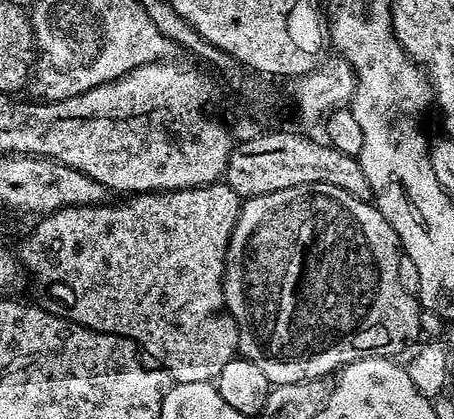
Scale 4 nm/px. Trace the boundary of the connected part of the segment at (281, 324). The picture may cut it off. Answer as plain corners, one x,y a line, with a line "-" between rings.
310,182
247,198
240,206
240,214
224,256
224,306
236,324
239,356
258,363
268,382
275,386
327,378
335,374
345,363
353,360
354,355
396,355
407,341
421,336
419,315
422,306
413,294
411,297
404,290
404,285
400,282
400,261
402,265
400,240
397,239
390,223
386,223
384,216
376,210
375,204
356,198
342,187
332,186
328,182

